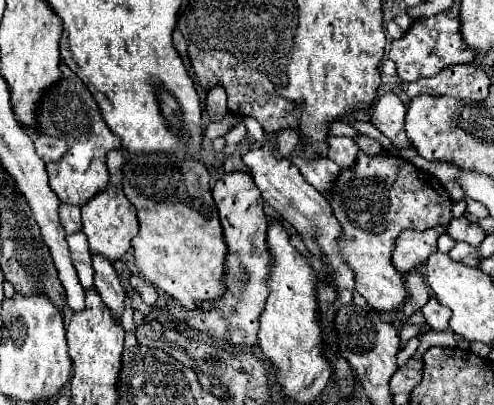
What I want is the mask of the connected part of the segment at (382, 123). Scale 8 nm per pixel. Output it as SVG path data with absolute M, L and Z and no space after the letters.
M384 93L380 97L380 103L374 103L372 107L372 117L370 121L396 145L410 145L406 133L404 133L404 115L406 115L406 105L400 101L398 95Z

